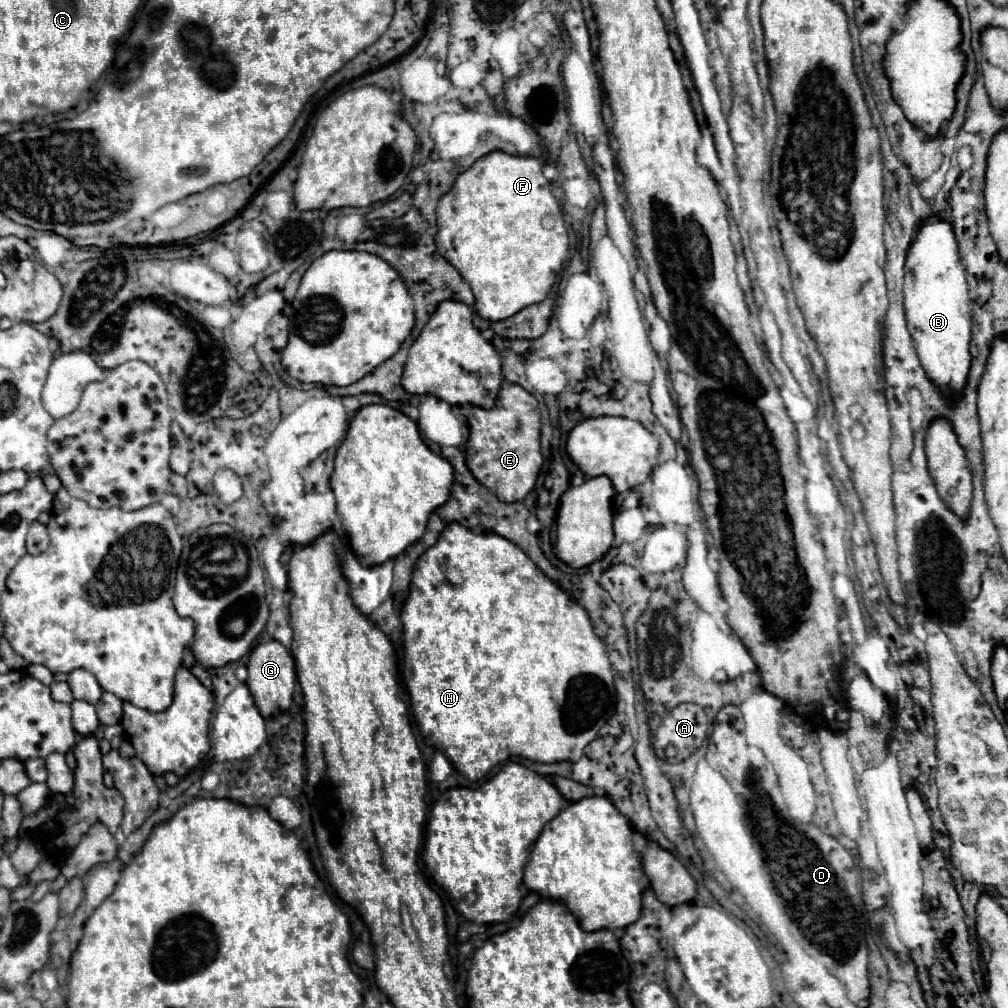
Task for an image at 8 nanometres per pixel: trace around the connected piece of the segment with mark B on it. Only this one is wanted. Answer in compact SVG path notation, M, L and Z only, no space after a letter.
M942 217L924 219L906 253L904 265L904 309L914 347L926 375L934 385L958 393L970 371L970 327L972 299L968 295L966 273L958 253L954 227Z

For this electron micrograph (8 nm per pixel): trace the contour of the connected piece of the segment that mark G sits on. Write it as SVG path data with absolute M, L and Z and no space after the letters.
M268 641L260 643L249 653L248 659L248 679L246 685L262 713L262 717L270 719L276 717L292 705L292 695L294 695L294 685L296 685L296 665L290 655L290 651L278 643L278 641Z

